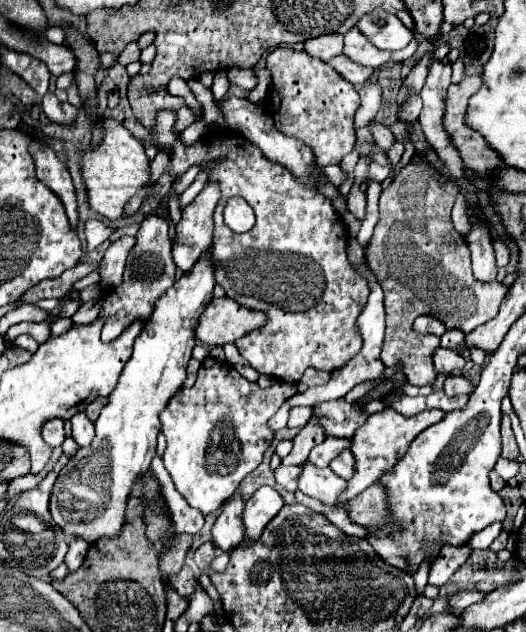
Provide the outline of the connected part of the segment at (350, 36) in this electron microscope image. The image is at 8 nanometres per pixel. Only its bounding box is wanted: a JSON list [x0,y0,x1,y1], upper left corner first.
[343,29,419,69]

